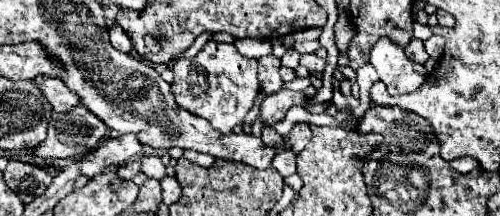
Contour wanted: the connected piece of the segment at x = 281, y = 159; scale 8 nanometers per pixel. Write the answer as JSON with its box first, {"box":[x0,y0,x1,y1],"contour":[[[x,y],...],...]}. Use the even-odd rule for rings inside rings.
{"box":[272,150,296,178],"contour":[[[278,150],[278,154],[276,154],[276,158],[272,160],[272,166],[280,172],[280,176],[282,178],[286,178],[286,176],[290,176],[290,174],[294,174],[296,172],[296,156],[292,154],[292,150]]]}

